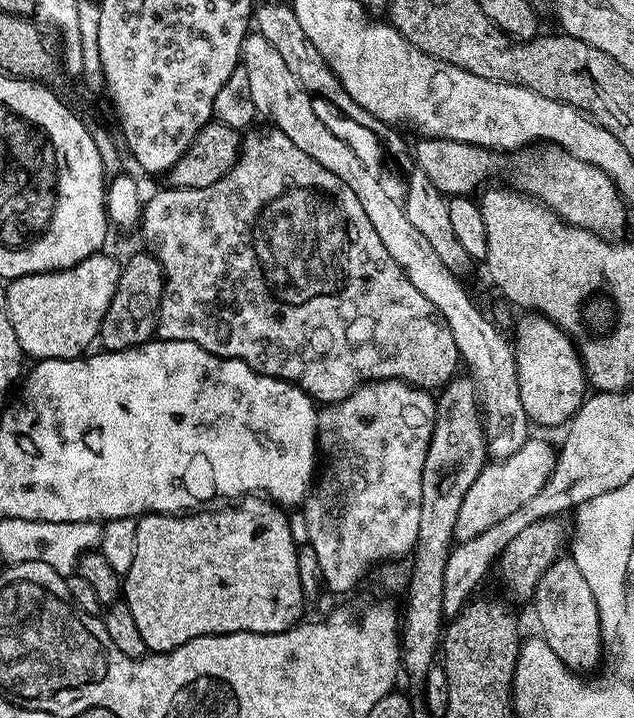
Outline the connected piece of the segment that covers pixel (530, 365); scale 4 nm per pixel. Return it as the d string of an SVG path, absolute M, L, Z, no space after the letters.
M526 314L516 328L513 352L518 370L519 398L533 425L563 427L581 406L588 392L587 377L571 337L539 314Z

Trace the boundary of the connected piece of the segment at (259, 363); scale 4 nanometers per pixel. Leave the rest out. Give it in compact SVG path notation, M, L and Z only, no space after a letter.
M253 126L243 133L236 165L225 176L218 178L214 186L168 186L165 192L156 192L149 200L147 197L138 228L144 231L143 247L155 256L164 271L164 293L160 299L160 317L156 319L155 335L161 340L193 340L202 350L215 356L224 356L227 360L244 360L255 372L264 376L299 384L301 390L324 406L339 404L354 389L370 380L405 380L425 390L443 388L457 375L456 364L458 368L461 358L454 334L450 334L436 307L425 296L418 294L414 282L410 282L398 262L390 258L386 246L382 246L382 238L378 238L374 226L370 226L370 218L366 218L362 202L354 198L354 190L330 174L330 170L318 166L310 154L298 150L298 146L294 146L294 142L290 142L282 130L275 126L263 127Z

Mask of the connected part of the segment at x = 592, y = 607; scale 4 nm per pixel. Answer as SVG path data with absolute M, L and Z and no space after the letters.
M558 558L545 567L534 589L536 620L540 623L539 635L558 654L563 664L577 674L602 660L600 615L596 599L578 566L570 558Z

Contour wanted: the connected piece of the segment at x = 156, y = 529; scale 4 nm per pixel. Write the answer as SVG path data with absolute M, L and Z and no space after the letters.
M244 498L237 508L228 508L225 512L196 512L193 516L184 516L188 514L144 514L136 520L137 536L136 545L134 546L134 560L130 565L127 575L122 580L122 600L123 603L130 606L130 614L134 614L134 623L138 626L138 630L142 633L142 642L146 644L149 650L167 650L170 648L177 648L186 642L190 642L199 636L225 636L231 632L284 632L290 627L293 627L301 619L300 616L304 612L305 596L301 590L301 584L298 576L298 558L296 557L298 549L298 541L292 537L292 528L288 525L288 520L284 517L285 509L277 506L271 499L268 498Z

